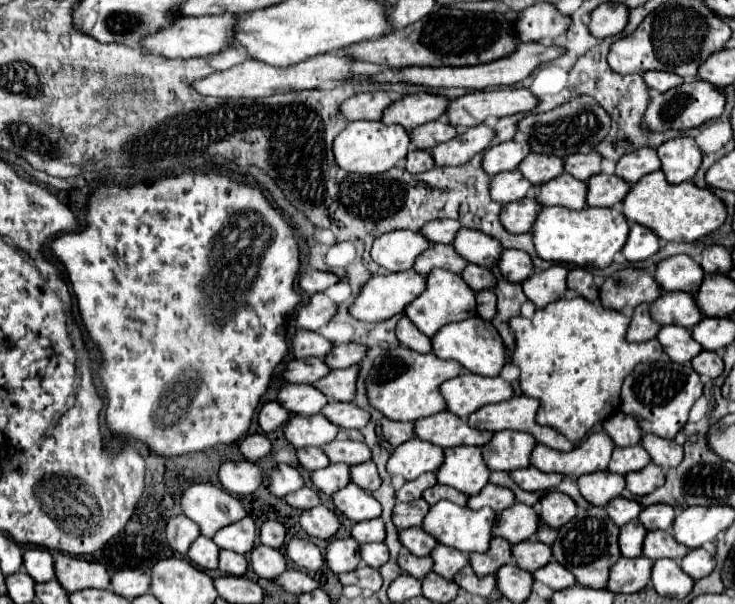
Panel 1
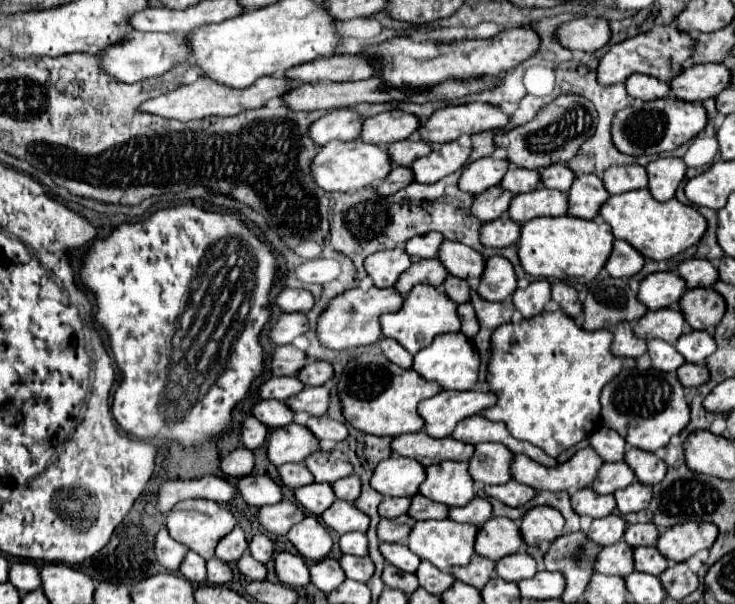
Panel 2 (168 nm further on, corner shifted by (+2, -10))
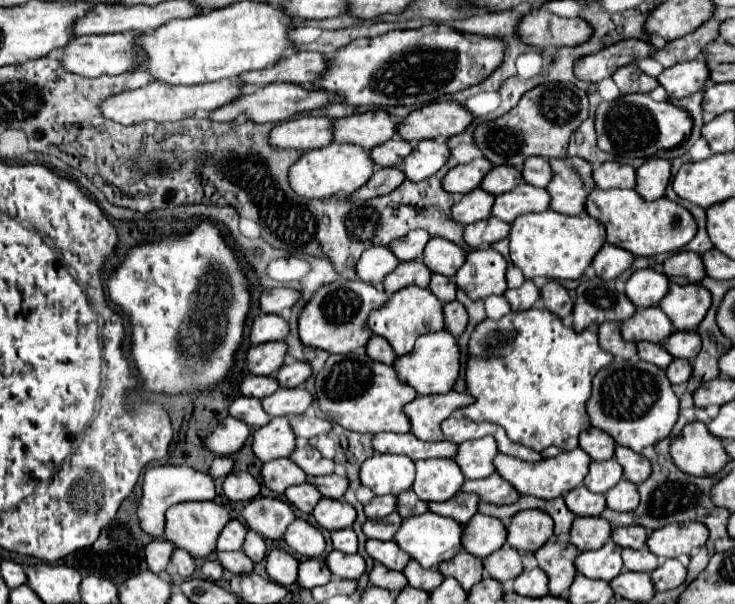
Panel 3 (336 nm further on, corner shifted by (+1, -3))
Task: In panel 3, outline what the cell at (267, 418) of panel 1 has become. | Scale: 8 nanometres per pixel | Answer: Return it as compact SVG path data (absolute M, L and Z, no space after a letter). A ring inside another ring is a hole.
M227 416L213 430L213 434L207 436L205 446L207 446L207 450L211 450L217 456L235 454L237 450L241 450L241 446L249 438L249 434L251 434L251 428L243 420L235 420L233 416Z

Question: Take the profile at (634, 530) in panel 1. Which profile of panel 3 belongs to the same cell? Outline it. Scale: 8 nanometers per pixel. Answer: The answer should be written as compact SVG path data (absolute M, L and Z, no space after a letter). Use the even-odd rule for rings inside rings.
M607 540L599 550L585 550L577 556L577 572L587 578L593 576L617 576L623 570L621 546L613 540Z

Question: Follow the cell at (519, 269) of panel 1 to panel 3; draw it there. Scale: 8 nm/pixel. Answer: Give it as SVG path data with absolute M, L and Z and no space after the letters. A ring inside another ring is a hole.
M479 248L467 254L465 264L457 272L457 286L473 300L507 290L507 260L493 248Z

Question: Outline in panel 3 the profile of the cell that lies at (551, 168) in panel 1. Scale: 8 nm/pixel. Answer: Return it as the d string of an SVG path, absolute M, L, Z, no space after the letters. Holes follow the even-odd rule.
M495 166L487 176L485 180L481 182L481 188L499 196L503 192L509 192L513 190L519 182L521 182L521 172L513 166Z

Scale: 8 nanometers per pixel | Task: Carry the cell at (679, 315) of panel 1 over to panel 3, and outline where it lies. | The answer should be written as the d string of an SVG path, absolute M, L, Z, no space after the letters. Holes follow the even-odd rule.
M659 306L639 308L629 320L623 322L621 334L625 340L631 342L639 340L665 342L673 334L673 322Z

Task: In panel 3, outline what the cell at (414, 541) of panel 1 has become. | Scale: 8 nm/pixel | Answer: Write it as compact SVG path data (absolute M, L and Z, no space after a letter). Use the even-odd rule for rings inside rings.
M367 540L365 548L373 560L381 562L383 566L387 566L391 570L403 570L411 560L409 554L405 554L405 550L401 550L399 544L395 544L393 540L389 540L389 542Z

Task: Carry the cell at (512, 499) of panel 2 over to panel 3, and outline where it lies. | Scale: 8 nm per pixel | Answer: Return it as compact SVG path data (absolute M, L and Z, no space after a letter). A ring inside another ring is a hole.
M493 474L483 480L465 480L461 490L475 492L481 500L491 504L513 504L515 500L519 500L519 492L499 474Z

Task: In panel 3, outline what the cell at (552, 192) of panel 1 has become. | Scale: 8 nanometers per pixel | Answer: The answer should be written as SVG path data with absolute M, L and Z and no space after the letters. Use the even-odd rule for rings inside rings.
M521 182L511 192L505 192L495 198L493 216L511 224L521 214L549 210L549 204L551 204L551 196L549 192L545 192L545 188L537 188Z

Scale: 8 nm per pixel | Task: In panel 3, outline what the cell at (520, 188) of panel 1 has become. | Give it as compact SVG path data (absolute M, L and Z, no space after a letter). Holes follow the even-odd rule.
M475 188L473 192L465 194L453 206L453 220L461 224L473 224L479 220L487 220L491 216L491 208L495 204L495 196L485 192L483 188Z

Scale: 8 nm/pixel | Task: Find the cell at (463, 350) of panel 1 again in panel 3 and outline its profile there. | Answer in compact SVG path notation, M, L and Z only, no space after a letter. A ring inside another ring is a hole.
M447 330L425 334L417 340L413 352L397 358L395 368L401 380L413 386L419 396L421 394L445 394L453 390L455 380L459 378L459 370L461 370L461 352L459 352L457 340L453 340L453 336Z

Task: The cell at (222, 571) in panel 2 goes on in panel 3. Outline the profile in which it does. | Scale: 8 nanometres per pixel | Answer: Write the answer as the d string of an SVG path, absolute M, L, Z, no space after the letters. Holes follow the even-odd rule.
M207 560L201 570L203 570L205 578L209 578L209 580L213 580L213 582L217 582L217 580L221 578L221 574L223 574L223 566L221 566L217 560Z

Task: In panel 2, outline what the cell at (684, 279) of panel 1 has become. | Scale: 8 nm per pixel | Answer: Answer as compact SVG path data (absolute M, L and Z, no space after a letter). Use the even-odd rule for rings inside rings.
M658 271L640 281L638 301L648 309L664 309L668 305L676 305L684 291L684 279L678 273Z

